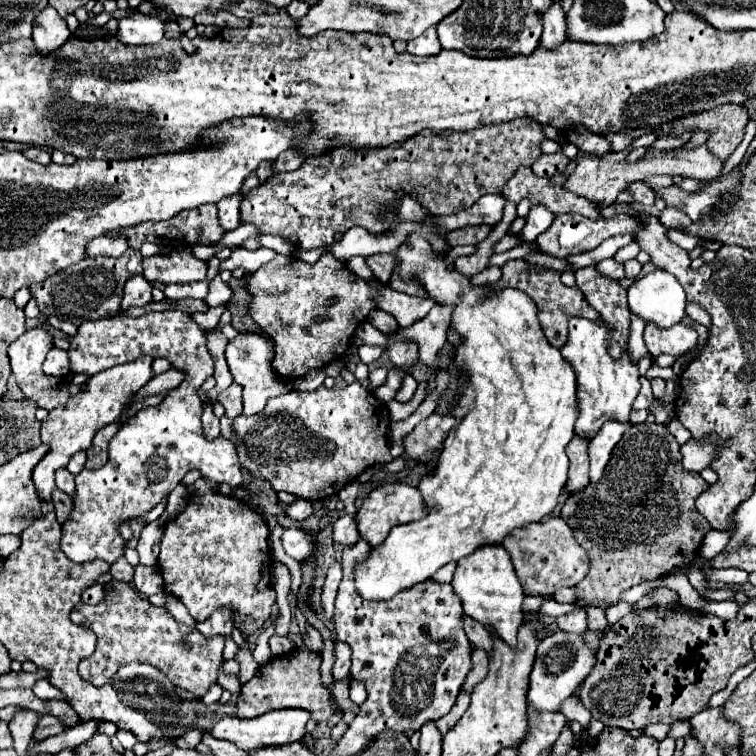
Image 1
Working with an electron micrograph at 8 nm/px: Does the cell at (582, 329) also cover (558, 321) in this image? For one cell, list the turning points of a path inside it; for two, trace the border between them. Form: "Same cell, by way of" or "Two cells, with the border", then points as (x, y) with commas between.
Two cells, with the border (560, 349), (563, 348), (564, 344), (566, 344), (566, 342), (568, 341), (569, 321), (573, 317), (585, 318), (597, 323), (600, 323), (601, 321)

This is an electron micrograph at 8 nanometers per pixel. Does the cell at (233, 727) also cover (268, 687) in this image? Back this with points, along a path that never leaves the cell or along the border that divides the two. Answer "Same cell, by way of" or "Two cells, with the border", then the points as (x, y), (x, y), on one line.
Two cells, with the border (233, 715), (236, 718), (250, 719), (255, 718), (256, 716), (264, 715), (266, 714), (266, 712), (276, 710), (302, 709), (309, 712), (311, 719)

